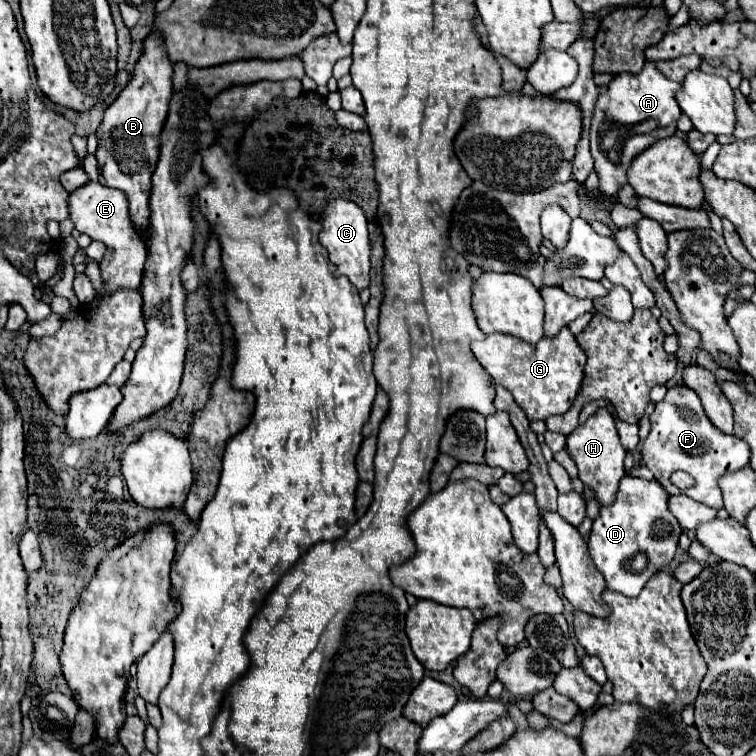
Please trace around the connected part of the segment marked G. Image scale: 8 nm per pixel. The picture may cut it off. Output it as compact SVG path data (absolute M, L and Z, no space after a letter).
M563 328L553 338L541 338L537 344L527 344L509 334L487 334L485 340L471 342L471 352L495 384L501 384L513 394L517 406L529 420L545 420L553 414L565 414L583 380L585 352L579 348L569 328Z

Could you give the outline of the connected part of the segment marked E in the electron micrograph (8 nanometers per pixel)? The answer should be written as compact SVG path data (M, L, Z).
M89 182L77 188L77 192L71 192L69 212L79 232L91 236L93 240L101 240L107 244L107 252L99 268L109 288L139 288L147 252L145 252L145 242L143 242L141 232L137 232L135 224L129 218L129 202L127 202L125 192L117 188L109 188L109 186L105 188L99 182Z

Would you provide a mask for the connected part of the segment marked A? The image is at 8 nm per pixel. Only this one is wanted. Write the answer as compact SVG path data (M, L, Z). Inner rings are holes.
M647 60L639 74L621 72L613 76L613 80L607 84L607 92L597 98L589 140L595 170L599 174L599 190L605 196L617 200L617 188L627 182L625 170L629 168L633 156L657 140L675 134L677 120L681 116L677 100L673 100L673 92L677 92L677 88L681 88L681 84L663 76L655 62Z

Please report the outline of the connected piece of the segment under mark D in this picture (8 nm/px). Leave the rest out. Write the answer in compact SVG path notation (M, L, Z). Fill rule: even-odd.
M625 476L619 484L615 502L611 506L601 506L599 516L593 520L587 544L593 564L605 576L609 590L621 592L625 596L637 596L647 584L647 580L673 560L681 536L681 526L677 524L675 516L667 510L667 500L669 494L655 480L647 482L641 478ZM657 520L667 524L667 534L655 532ZM639 554L647 558L643 570L633 568L633 562Z

